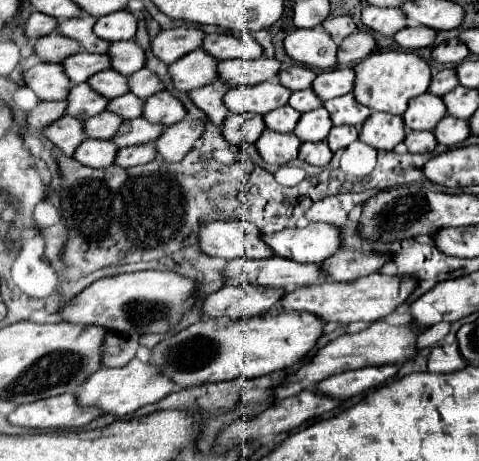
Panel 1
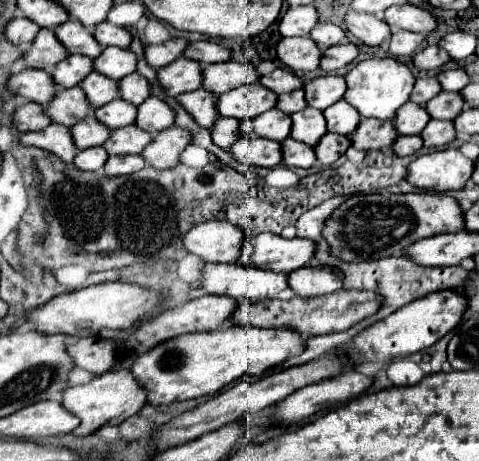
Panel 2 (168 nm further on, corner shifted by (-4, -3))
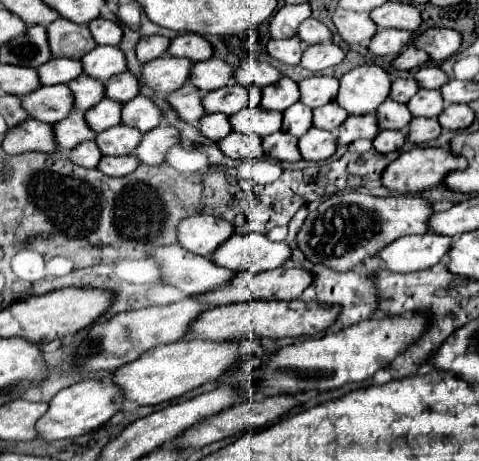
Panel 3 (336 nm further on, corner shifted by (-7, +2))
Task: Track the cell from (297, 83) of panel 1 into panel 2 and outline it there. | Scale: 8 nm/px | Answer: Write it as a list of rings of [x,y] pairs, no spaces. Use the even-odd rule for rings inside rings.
[[[277,68],[271,74],[265,74],[261,78],[261,84],[265,84],[275,94],[285,94],[285,92],[293,92],[293,90],[303,88],[303,80],[285,68]]]

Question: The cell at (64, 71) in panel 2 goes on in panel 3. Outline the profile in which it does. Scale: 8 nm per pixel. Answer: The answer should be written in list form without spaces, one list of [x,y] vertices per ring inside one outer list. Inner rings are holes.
[[[50,59],[38,67],[42,85],[58,85],[76,79],[82,73],[82,65],[76,59]]]

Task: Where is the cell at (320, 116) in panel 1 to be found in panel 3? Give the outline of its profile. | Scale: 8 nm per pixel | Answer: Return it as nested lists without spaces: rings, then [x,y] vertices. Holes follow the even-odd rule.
[[[300,101],[284,111],[284,121],[282,121],[284,131],[292,133],[294,137],[302,137],[310,127],[312,127],[312,109],[302,105]]]

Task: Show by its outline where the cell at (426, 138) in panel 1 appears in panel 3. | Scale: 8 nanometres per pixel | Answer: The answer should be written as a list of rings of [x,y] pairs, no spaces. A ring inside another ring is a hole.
[[[380,131],[374,139],[372,139],[372,145],[374,149],[378,149],[380,153],[390,153],[390,151],[398,151],[402,149],[406,141],[406,131]]]

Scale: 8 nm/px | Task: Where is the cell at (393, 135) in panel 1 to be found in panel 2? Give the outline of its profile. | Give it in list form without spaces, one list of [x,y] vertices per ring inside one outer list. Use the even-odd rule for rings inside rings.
[[[363,118],[357,132],[351,136],[351,144],[357,150],[383,150],[391,148],[397,140],[397,130],[393,120],[379,120],[379,118]]]

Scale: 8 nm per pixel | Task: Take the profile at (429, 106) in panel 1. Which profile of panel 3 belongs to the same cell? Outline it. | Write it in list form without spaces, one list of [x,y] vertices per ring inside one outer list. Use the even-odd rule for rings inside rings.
[[[386,99],[376,109],[376,119],[378,119],[380,129],[404,129],[404,127],[408,127],[408,121],[412,119],[412,115],[408,113],[406,105]]]

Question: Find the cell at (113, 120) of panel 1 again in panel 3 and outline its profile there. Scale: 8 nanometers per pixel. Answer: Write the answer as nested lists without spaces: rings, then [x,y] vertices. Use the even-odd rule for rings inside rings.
[[[74,109],[70,111],[70,115],[58,123],[52,125],[54,131],[54,141],[58,145],[58,149],[70,151],[74,149],[80,141],[90,141],[96,137],[96,133],[92,129],[88,129],[86,121],[84,121],[84,113]]]

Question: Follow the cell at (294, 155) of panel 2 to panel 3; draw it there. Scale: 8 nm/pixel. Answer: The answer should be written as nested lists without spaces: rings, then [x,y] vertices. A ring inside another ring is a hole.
[[[278,131],[272,135],[266,135],[262,139],[262,149],[264,155],[276,161],[286,161],[286,163],[296,163],[300,161],[300,151],[296,151],[296,137],[292,137],[290,133]]]

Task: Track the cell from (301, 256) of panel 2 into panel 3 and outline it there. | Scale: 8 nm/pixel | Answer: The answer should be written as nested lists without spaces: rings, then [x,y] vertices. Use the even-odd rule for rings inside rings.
[[[262,233],[232,235],[212,253],[212,261],[230,271],[260,273],[282,267],[290,257],[290,247],[280,241],[272,243]]]

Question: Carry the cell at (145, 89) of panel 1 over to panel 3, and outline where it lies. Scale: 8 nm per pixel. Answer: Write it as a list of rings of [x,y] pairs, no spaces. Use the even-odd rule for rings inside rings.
[[[132,73],[114,75],[106,81],[104,93],[106,93],[108,99],[114,99],[118,103],[122,103],[122,101],[126,103],[126,101],[130,101],[132,97],[138,95],[138,79]]]

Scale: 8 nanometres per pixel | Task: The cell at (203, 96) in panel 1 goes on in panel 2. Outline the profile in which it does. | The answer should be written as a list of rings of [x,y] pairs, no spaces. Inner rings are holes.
[[[199,88],[195,92],[185,92],[177,96],[181,106],[193,114],[195,122],[205,128],[213,128],[215,120],[219,118],[217,114],[217,96],[205,88]]]

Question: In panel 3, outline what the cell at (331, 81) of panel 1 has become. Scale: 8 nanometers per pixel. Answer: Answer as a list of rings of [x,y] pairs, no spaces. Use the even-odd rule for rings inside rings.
[[[310,77],[298,83],[300,87],[300,101],[308,105],[310,109],[316,109],[320,105],[326,105],[334,101],[336,89],[338,89],[336,77]]]

